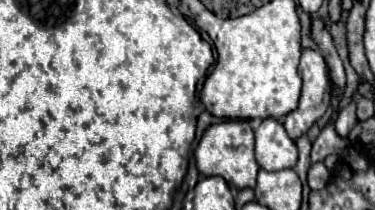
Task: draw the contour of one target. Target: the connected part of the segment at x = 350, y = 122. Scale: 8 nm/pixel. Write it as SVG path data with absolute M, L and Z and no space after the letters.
M352 101L344 108L340 108L340 112L338 112L338 118L336 118L336 122L334 122L334 130L336 130L336 134L340 136L340 138L348 138L348 134L350 134L350 130L356 126L356 104Z

